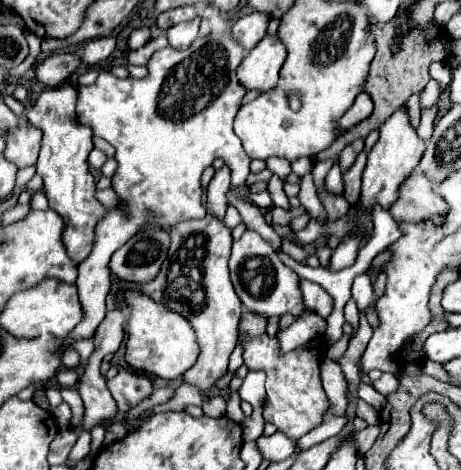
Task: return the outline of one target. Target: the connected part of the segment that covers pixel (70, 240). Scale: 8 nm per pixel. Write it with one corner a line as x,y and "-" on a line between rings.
65,83
55,89
45,89
31,111
27,113
31,125
43,131
41,153
37,159
37,173
43,177
43,191
49,199
49,207
57,211
65,221
63,243
73,261
83,261
91,255
95,243
95,225
105,217
107,209
99,205
95,193
95,179
89,171
87,157
93,149
93,131
81,125
75,117
75,101
77,101
77,85

